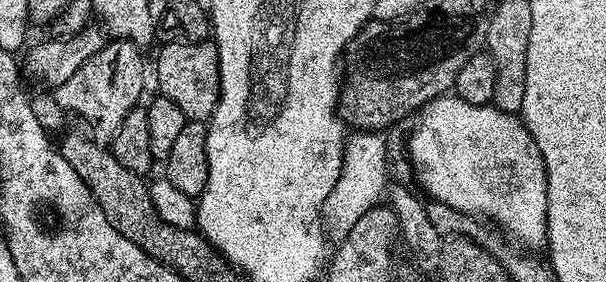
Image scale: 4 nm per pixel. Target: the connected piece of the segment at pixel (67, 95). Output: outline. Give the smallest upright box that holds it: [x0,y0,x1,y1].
[55,39,145,146]

